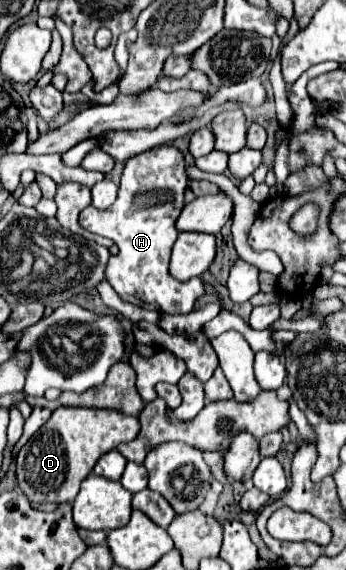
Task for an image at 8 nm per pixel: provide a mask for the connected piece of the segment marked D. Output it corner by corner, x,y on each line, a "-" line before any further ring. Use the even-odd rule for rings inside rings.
58,407
52,417
28,439
16,457
16,487
34,503
66,503
78,495
80,483
88,477
96,461
116,449
120,443
132,441
140,431
138,417
124,415
114,409
88,409
88,407

